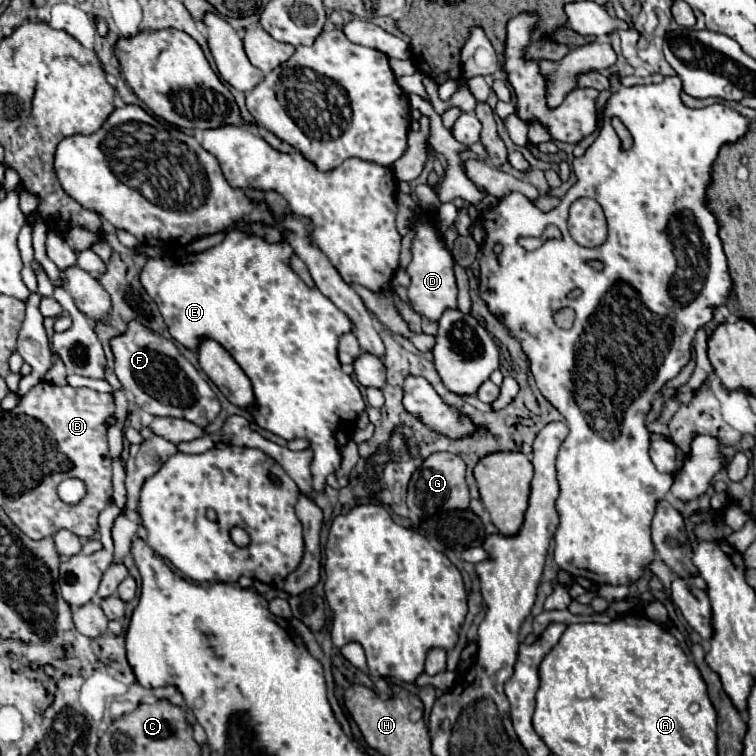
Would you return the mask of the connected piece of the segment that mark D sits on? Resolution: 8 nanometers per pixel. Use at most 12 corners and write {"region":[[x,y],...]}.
{"region":[[415,218],[409,302],[431,320],[457,306],[453,256]]}

